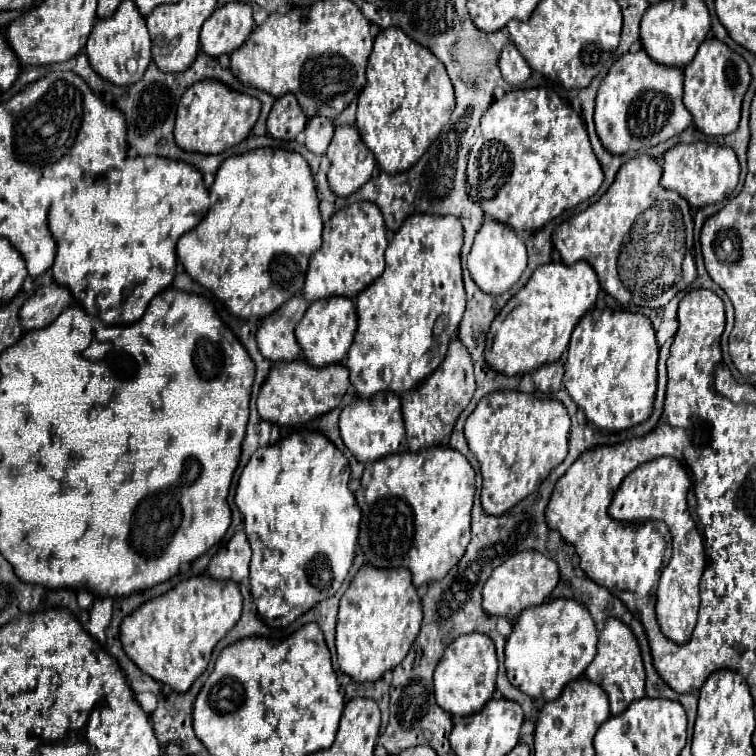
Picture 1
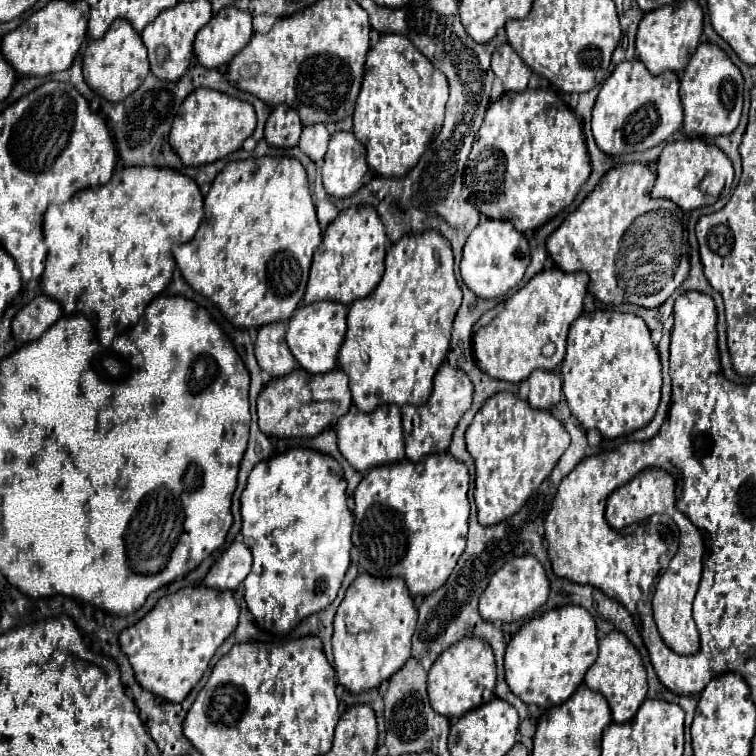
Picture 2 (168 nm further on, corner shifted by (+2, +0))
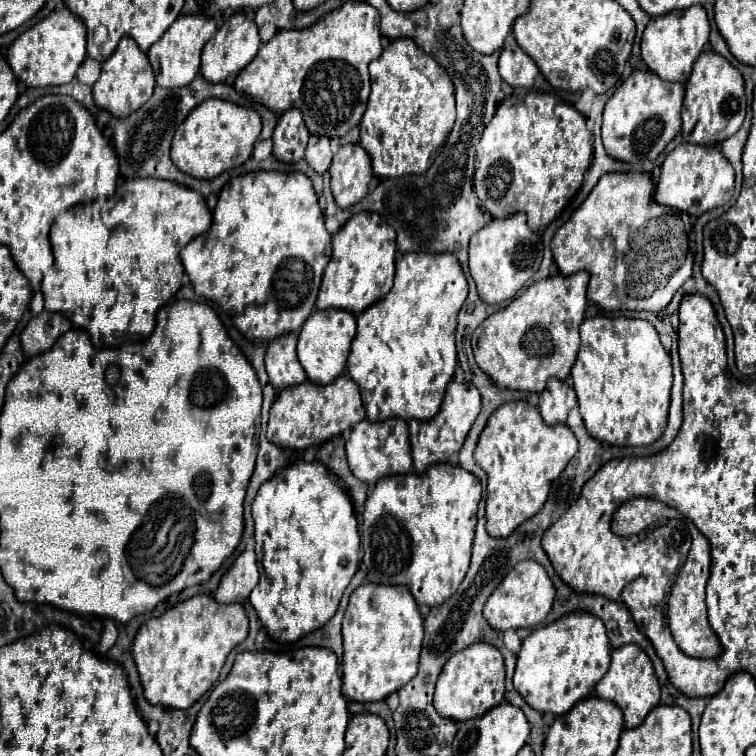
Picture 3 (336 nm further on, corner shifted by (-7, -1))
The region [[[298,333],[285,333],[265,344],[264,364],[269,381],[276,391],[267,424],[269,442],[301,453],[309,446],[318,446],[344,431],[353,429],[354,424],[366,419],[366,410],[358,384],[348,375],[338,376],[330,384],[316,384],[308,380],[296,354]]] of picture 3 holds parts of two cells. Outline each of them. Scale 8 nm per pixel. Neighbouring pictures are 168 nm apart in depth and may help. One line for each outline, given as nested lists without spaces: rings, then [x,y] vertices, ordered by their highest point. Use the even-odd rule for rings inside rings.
[[[289,332],[265,344],[265,369],[276,391],[308,379],[296,354],[297,341],[298,333]]]
[[[348,375],[338,376],[330,384],[316,384],[305,380],[296,386],[278,391],[273,402],[267,424],[269,442],[301,453],[309,446],[318,446],[344,431],[353,429],[354,424],[366,419],[366,410],[358,384]]]

